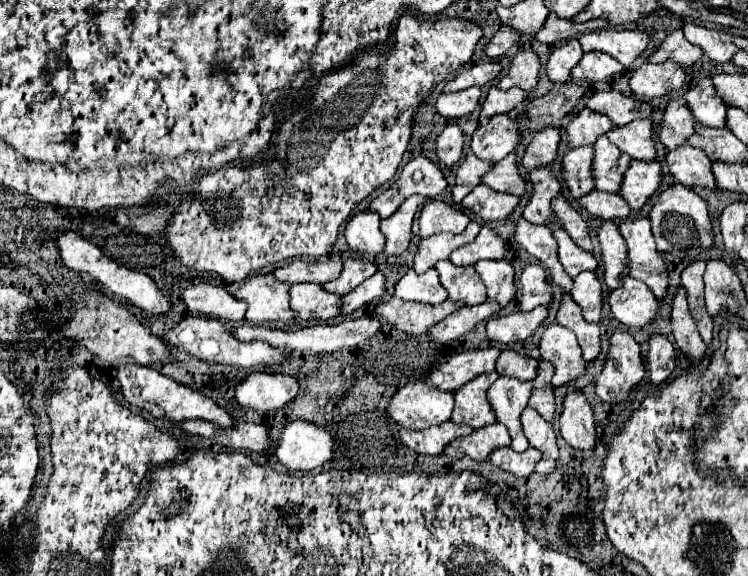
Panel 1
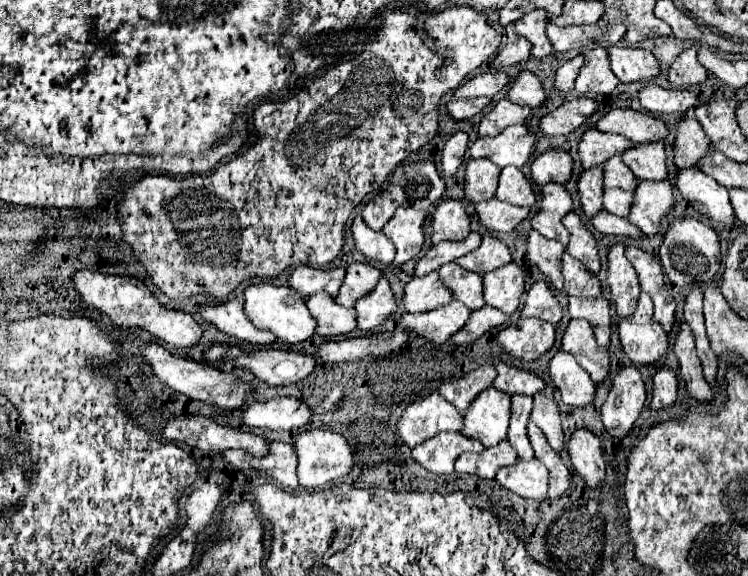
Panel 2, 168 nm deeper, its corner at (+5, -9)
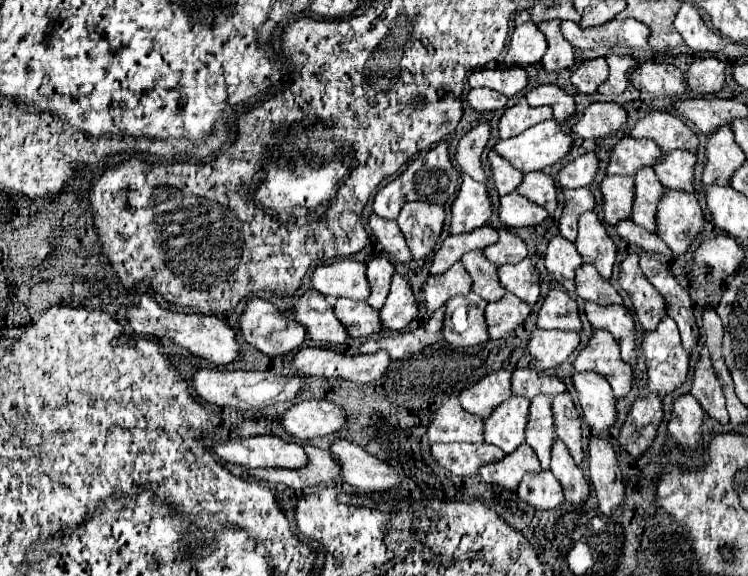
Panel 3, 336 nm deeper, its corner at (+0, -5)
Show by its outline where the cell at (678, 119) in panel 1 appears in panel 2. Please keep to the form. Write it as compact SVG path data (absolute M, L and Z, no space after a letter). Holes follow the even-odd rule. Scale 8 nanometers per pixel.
M685 116L677 124L677 138L673 142L673 164L677 168L695 166L697 160L709 150L709 138L697 126L693 116Z

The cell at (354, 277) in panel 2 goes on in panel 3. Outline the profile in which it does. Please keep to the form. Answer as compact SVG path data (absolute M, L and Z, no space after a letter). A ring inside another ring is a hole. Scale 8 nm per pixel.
M382 256L372 258L368 262L366 276L368 276L370 288L372 288L368 304L372 304L374 310L380 310L384 306L384 302L386 302L388 292L390 292L390 282L392 282L392 276L394 276L394 266L392 266L390 260L386 260Z

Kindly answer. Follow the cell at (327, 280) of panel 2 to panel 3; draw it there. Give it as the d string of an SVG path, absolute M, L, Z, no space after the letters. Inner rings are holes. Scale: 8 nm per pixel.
M350 258L318 266L312 274L312 286L332 298L366 300L370 296L366 264Z

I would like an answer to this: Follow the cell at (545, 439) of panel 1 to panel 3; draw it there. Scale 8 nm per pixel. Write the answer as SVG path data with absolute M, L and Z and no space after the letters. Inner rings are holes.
M560 440L554 442L550 470L552 470L554 478L562 484L564 498L566 498L570 504L582 506L582 504L588 500L590 482L586 480L586 476L582 474L582 470L574 464L568 448L566 448Z

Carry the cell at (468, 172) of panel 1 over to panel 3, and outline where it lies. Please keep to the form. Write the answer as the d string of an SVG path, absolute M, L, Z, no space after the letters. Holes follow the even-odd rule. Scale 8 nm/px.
M494 150L488 154L488 160L490 160L490 166L492 166L492 174L494 174L498 194L506 196L510 192L516 192L518 186L522 184L524 172L514 168L506 158L498 156Z

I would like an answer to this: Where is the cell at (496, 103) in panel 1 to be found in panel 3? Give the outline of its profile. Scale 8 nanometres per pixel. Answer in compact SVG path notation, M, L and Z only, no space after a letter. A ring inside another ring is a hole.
M524 98L520 104L508 108L504 112L504 116L500 118L500 138L512 138L518 136L520 132L528 130L530 126L550 120L552 112L550 106L542 106L542 108L532 108Z

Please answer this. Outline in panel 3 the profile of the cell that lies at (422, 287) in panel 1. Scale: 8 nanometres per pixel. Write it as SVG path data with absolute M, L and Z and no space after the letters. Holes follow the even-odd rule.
M454 264L448 272L430 276L424 284L428 312L438 310L454 296L466 296L472 290L472 278L462 264Z

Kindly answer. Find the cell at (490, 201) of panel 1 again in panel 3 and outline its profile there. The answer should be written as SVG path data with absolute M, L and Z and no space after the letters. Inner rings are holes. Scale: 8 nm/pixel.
M512 192L500 198L500 220L510 228L536 226L546 218L548 218L548 212L542 206L530 202L518 192Z

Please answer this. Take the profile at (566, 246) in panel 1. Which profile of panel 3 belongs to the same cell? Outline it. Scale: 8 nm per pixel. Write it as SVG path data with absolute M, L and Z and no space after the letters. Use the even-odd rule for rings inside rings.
M584 264L578 272L576 272L576 294L582 300L588 302L596 302L600 306L608 306L608 304L624 304L622 296L616 292L616 288L604 280L592 264Z

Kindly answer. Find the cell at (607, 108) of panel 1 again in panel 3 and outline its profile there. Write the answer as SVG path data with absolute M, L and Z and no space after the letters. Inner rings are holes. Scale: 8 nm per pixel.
M650 112L646 114L634 130L630 130L634 138L650 138L654 140L662 152L672 152L676 148L696 152L698 138L696 134L676 116L668 112Z

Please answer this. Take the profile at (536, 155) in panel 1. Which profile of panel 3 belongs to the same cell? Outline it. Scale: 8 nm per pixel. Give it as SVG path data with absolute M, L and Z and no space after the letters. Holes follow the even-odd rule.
M588 152L574 162L566 164L558 172L558 182L562 188L580 188L580 186L590 186L596 178L598 172L598 156L594 152Z

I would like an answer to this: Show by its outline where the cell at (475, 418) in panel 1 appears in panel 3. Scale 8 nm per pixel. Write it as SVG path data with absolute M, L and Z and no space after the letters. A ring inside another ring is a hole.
M512 396L502 402L490 418L484 420L484 436L488 444L498 446L506 454L514 452L526 442L526 424L528 424L530 400Z

